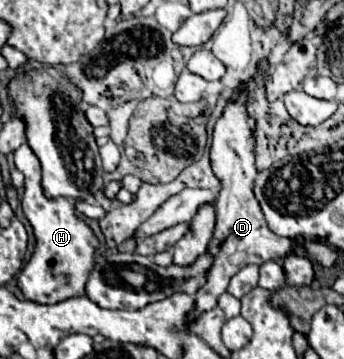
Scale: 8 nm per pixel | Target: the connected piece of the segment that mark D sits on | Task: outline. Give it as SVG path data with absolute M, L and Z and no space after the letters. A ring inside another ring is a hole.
M241 88L231 100L225 104L223 114L213 126L213 142L211 142L211 170L217 176L221 188L219 188L219 198L215 202L217 210L217 228L213 236L213 252L217 254L209 274L207 274L207 284L195 294L195 304L199 312L211 310L217 304L217 298L227 290L229 280L249 264L261 264L269 260L279 260L287 256L297 244L289 238L281 238L273 234L263 218L261 206L253 194L253 184L257 178L257 168L255 168L255 134L251 130L251 118L247 114L251 100L249 92ZM219 240L225 240L223 248L217 248Z

